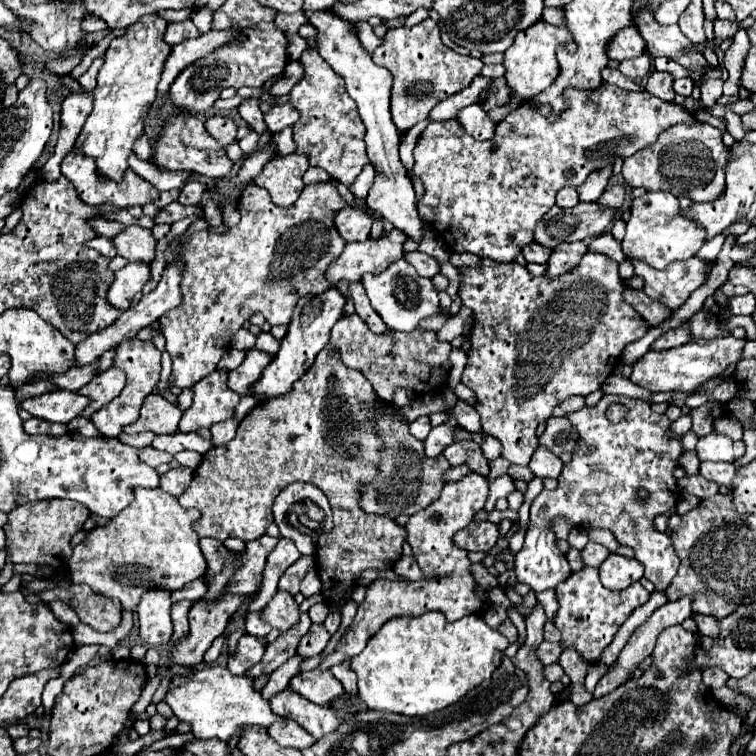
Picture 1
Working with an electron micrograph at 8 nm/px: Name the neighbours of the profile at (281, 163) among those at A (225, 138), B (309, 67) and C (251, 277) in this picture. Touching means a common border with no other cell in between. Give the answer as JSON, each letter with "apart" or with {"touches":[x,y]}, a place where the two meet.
{"A":"apart","B":{"touches":[305,155]},"C":{"touches":[273,201]}}

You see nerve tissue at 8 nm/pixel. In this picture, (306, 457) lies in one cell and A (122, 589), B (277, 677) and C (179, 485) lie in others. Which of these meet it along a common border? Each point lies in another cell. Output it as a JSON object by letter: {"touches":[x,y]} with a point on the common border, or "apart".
{"A":{"touches":[195,530]},"B":"apart","C":{"touches":[187,486]}}

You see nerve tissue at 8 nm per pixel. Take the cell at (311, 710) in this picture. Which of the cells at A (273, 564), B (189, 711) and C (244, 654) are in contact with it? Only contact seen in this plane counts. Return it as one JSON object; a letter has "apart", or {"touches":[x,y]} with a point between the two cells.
{"A":"apart","B":{"touches":[273,710]},"C":"apart"}

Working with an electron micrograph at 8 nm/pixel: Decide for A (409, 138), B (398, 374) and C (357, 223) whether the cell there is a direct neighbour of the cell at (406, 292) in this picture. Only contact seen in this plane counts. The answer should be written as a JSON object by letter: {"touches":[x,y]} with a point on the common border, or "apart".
{"A":"apart","B":{"touches":[401,330]},"C":"apart"}

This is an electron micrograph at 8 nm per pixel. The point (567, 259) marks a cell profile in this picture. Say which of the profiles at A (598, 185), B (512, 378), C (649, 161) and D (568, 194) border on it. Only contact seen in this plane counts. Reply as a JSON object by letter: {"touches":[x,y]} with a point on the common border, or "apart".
{"A":"apart","B":{"touches":[568,271]},"C":"apart","D":"apart"}

